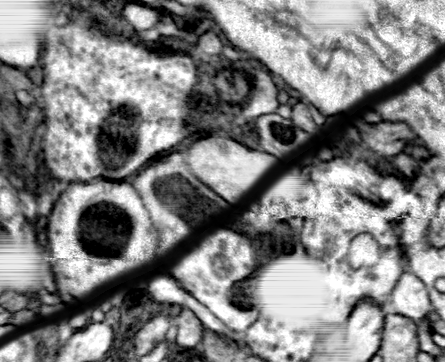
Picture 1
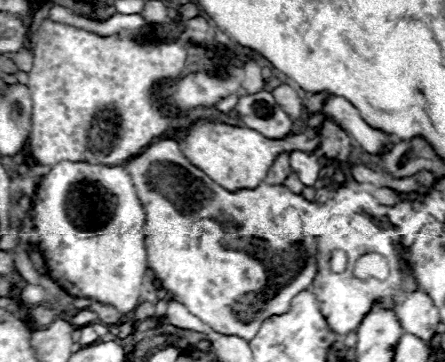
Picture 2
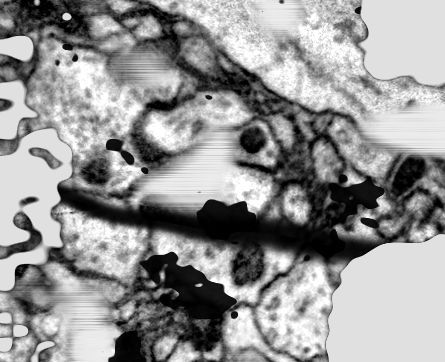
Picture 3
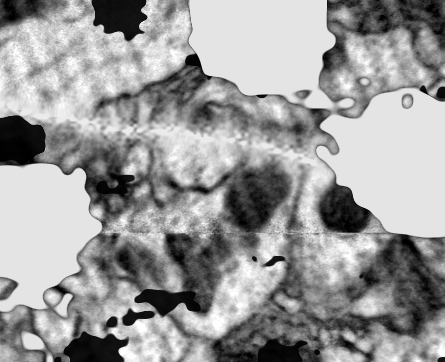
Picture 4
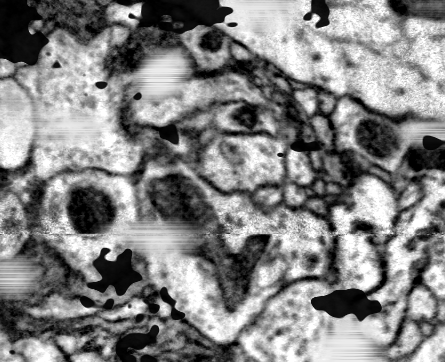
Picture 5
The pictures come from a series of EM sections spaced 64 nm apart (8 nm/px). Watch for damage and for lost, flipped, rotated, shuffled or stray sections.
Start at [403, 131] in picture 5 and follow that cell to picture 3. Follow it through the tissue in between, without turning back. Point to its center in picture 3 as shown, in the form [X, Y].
[375, 161]

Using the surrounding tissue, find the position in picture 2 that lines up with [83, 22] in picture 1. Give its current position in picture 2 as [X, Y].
[76, 11]

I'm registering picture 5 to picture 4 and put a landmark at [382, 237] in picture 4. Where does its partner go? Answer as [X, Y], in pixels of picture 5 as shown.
[53, 238]

